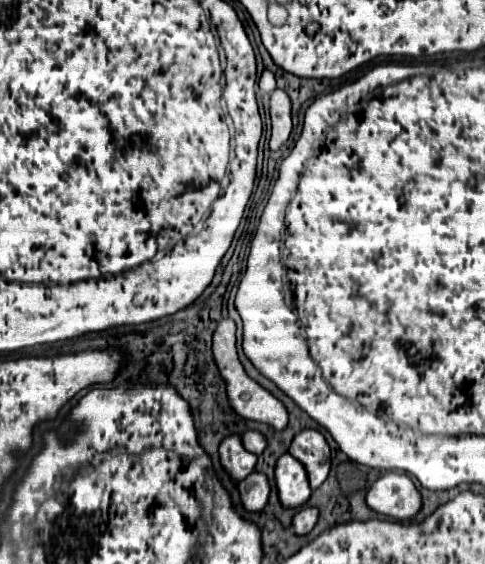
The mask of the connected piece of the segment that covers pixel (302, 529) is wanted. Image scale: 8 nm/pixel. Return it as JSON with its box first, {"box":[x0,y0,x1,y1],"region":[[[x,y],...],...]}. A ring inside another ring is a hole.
{"box":[292,507,318,535],"region":[[[304,507],[300,509],[294,519],[292,519],[292,527],[294,527],[294,533],[296,535],[306,535],[312,531],[312,527],[316,525],[318,521],[318,509],[314,507]]]}

